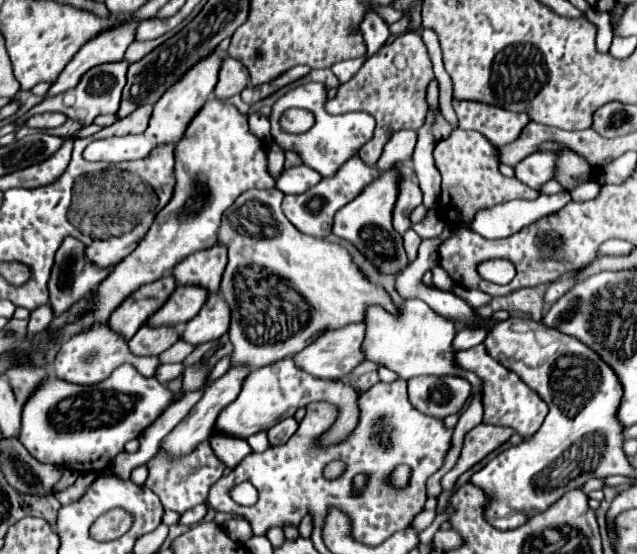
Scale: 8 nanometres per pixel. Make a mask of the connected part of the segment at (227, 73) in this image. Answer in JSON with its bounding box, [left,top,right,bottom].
[214,57,250,99]

